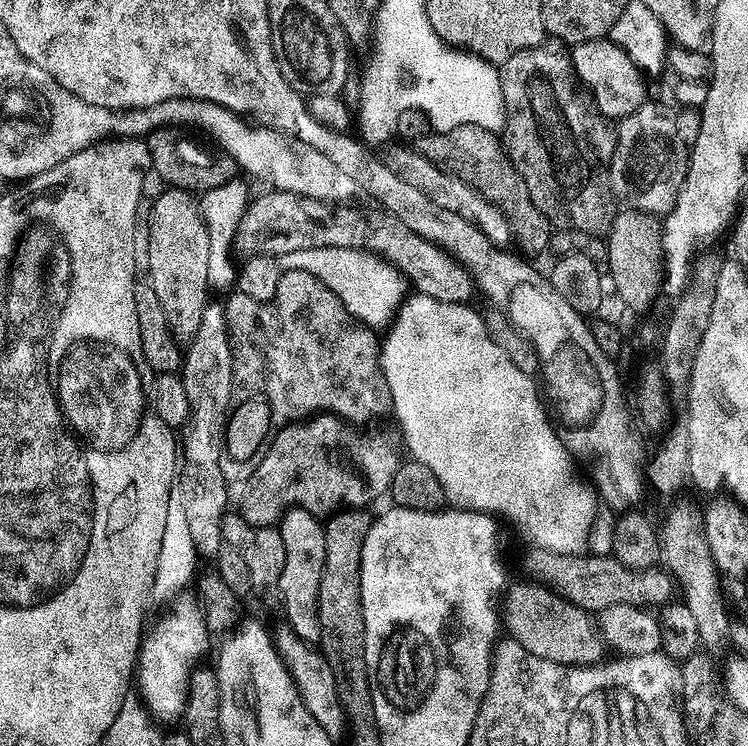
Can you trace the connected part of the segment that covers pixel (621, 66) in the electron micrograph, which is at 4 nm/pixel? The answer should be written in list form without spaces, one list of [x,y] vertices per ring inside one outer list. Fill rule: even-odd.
[[[587,40],[581,44],[571,45],[572,68],[575,69],[579,81],[587,88],[593,100],[604,116],[613,122],[634,114],[646,103],[644,96],[644,80],[640,68],[629,58],[626,50],[622,50],[613,40]]]

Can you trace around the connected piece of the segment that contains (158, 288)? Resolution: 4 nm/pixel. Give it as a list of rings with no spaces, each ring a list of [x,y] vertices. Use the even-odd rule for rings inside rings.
[[[168,190],[152,204],[152,217],[148,220],[148,267],[147,279],[154,294],[158,294],[158,302],[162,302],[162,311],[166,314],[166,322],[170,326],[172,336],[180,346],[187,346],[198,332],[203,310],[210,303],[210,289],[207,282],[207,259],[210,240],[207,238],[206,226],[200,217],[195,203],[188,201],[189,193],[184,190]]]

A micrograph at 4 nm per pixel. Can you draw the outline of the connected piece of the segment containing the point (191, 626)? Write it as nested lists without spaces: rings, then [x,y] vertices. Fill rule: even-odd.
[[[188,596],[178,597],[172,609],[153,628],[151,625],[145,631],[140,641],[134,680],[138,688],[140,684],[139,699],[153,721],[161,725],[172,724],[183,717],[188,704],[188,684],[208,648],[208,633],[210,627],[204,620],[201,605]]]

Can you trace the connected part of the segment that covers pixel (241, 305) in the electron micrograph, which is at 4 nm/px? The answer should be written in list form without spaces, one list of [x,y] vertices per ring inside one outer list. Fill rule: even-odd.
[[[292,266],[289,272],[288,269],[281,271],[278,290],[274,294],[274,298],[266,302],[258,302],[238,290],[233,291],[232,294],[233,296],[228,301],[224,300],[222,304],[224,307],[225,322],[228,324],[228,334],[231,337],[233,368],[231,409],[227,416],[227,427],[224,430],[224,445],[220,454],[222,474],[228,482],[249,480],[254,474],[256,467],[262,462],[262,458],[266,458],[268,447],[272,445],[272,439],[282,429],[288,427],[289,424],[295,424],[317,414],[328,413],[340,417],[345,422],[353,420],[356,424],[364,424],[367,420],[374,419],[375,416],[389,415],[392,407],[392,395],[388,389],[388,380],[384,376],[382,344],[378,339],[377,333],[352,314],[342,302],[342,298],[338,298],[334,294],[334,290],[330,290],[322,282],[318,282],[318,278],[314,278],[314,274],[310,274],[298,266]]]

